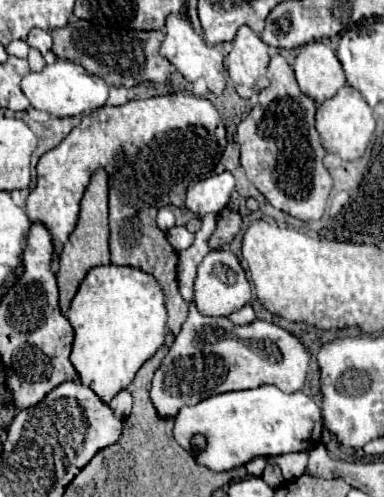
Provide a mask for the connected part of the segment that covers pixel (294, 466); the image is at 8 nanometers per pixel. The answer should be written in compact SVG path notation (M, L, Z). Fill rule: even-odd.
M301 451L301 453L285 453L285 455L277 455L277 457L267 457L267 463L279 465L283 471L283 477L287 481L291 481L305 471L307 459L309 459L309 455L305 451Z

